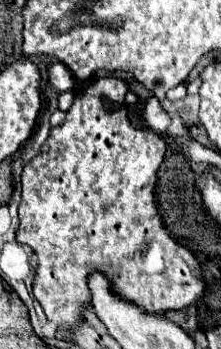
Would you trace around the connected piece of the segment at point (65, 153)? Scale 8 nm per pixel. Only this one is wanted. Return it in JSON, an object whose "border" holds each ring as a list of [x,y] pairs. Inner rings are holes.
{"border":[[[111,76],[99,78],[85,90],[77,92],[65,114],[65,122],[51,128],[41,152],[21,172],[23,198],[19,204],[17,242],[27,244],[37,254],[39,262],[33,278],[33,296],[43,306],[47,320],[61,330],[73,330],[83,320],[83,310],[91,306],[87,278],[93,272],[103,272],[117,296],[139,304],[149,314],[183,310],[205,292],[201,264],[187,248],[179,246],[163,230],[163,221],[155,206],[155,182],[165,156],[165,142],[149,128],[131,126],[125,94],[127,84]],[[153,240],[163,246],[165,270],[161,274],[147,274],[139,270],[135,260],[137,254],[145,252]]]}

